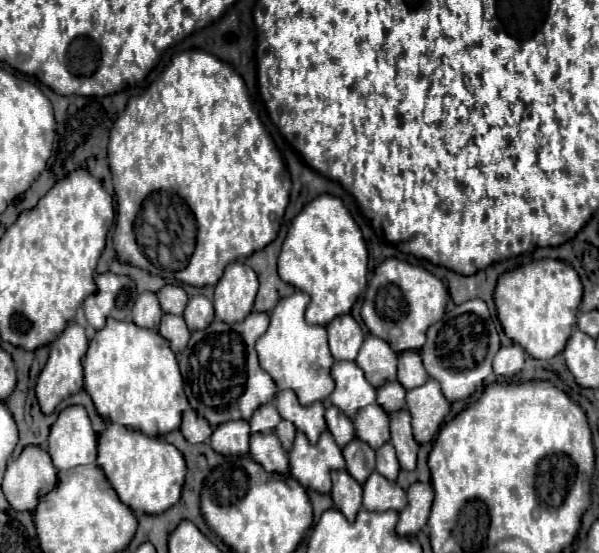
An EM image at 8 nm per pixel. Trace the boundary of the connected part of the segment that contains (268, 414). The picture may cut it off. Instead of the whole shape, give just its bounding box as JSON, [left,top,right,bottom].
[249,404,281,432]

